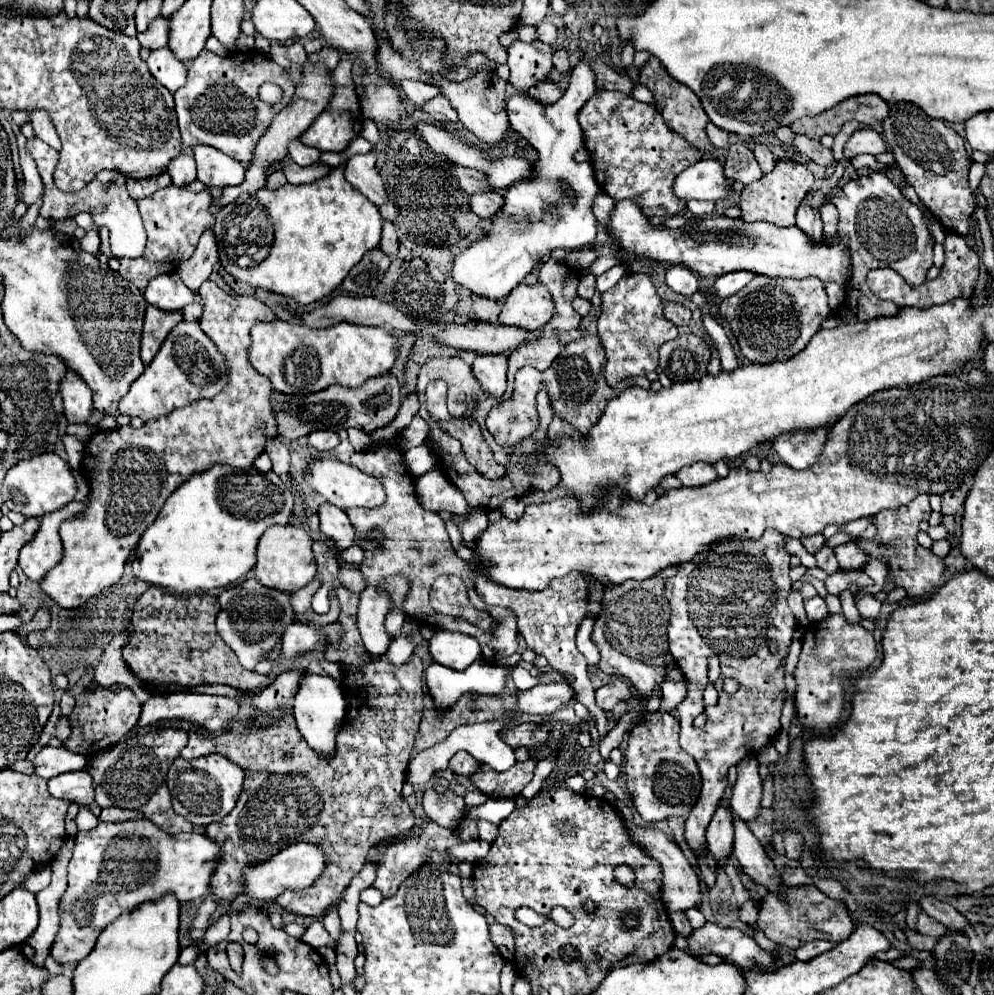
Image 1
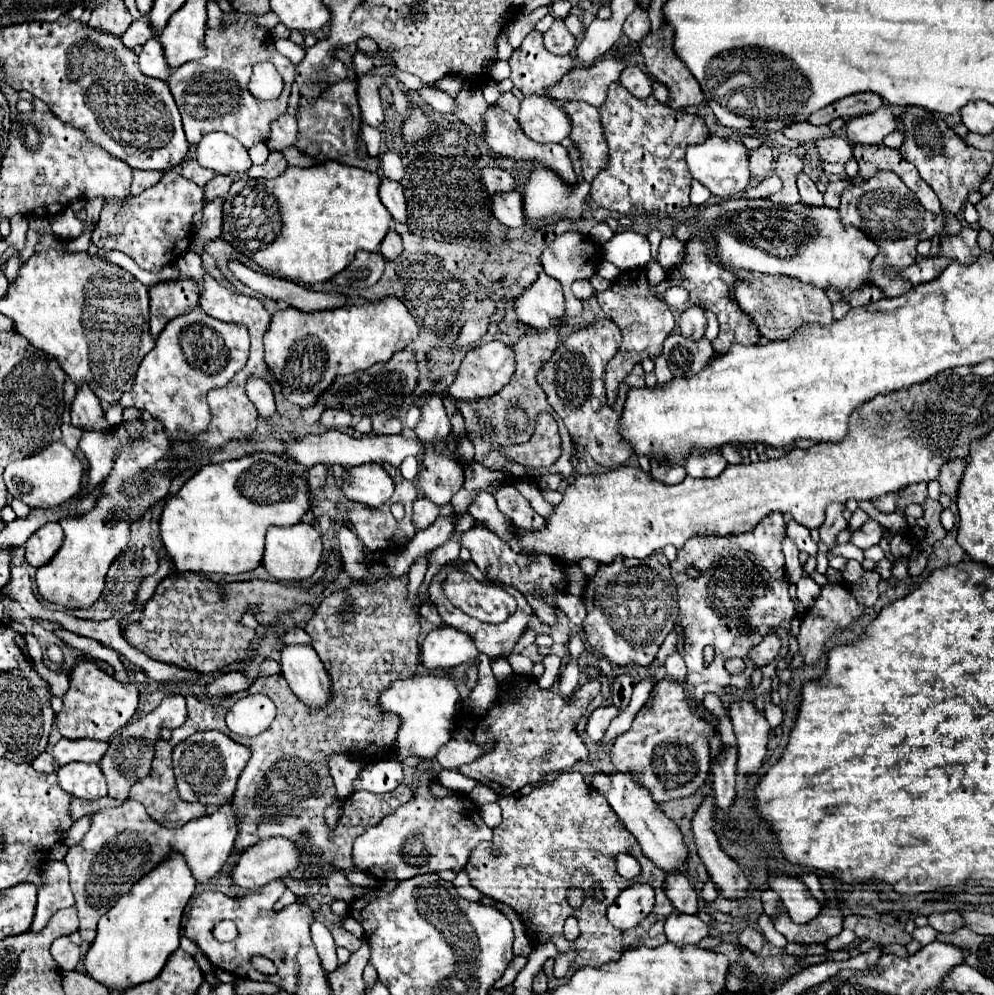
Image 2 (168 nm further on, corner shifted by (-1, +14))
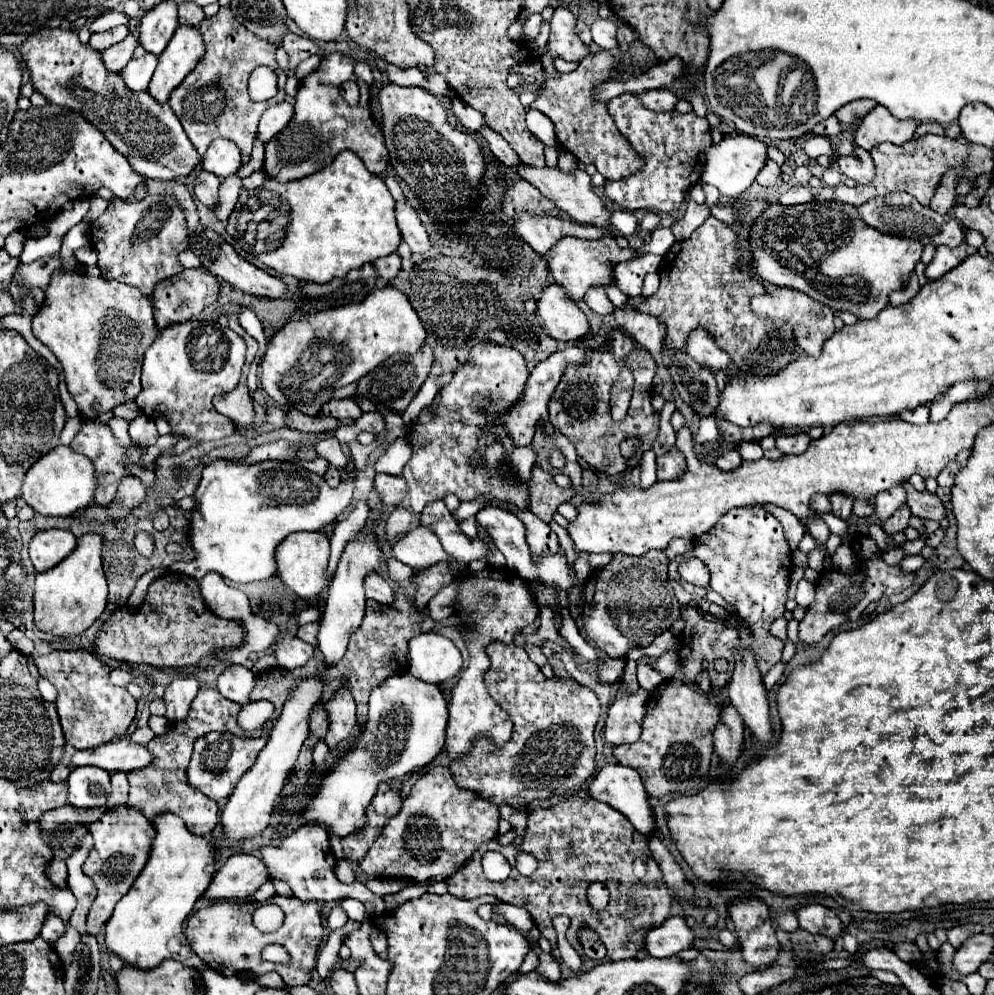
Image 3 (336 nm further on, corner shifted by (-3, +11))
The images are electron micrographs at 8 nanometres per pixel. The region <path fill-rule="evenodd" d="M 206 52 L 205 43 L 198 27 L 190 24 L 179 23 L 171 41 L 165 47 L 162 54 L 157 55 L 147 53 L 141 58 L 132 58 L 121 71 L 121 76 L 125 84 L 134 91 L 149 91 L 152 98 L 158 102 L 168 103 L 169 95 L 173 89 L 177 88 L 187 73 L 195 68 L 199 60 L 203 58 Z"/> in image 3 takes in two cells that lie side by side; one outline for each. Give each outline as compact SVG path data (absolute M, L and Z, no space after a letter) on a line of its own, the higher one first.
M179 23L171 41L159 55L157 69L147 87L152 98L168 103L171 91L183 82L205 52L205 43L198 27Z
M147 53L141 58L132 58L121 71L125 84L134 91L147 91L147 87L153 78L158 66L158 57Z

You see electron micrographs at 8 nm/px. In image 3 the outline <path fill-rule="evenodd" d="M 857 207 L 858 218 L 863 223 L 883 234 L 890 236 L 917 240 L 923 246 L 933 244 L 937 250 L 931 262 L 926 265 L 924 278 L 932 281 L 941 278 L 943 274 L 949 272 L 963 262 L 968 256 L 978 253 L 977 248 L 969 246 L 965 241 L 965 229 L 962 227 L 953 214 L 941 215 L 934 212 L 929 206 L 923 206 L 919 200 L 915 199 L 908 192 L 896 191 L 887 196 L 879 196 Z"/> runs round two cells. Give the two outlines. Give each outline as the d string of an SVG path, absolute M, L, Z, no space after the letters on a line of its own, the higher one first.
M896 191L887 196L879 196L857 207L858 218L863 223L883 234L890 236L917 240L923 246L933 244L933 246L959 246L966 239L965 229L962 227L953 214L941 215L934 212L929 206L923 206L919 200L915 199L908 192Z
M966 241L959 244L959 246L941 245L936 248L935 256L931 262L926 265L924 278L928 281L932 281L941 278L943 274L949 272L957 266L960 262L963 262L968 256L974 256L978 253L977 248L969 246Z

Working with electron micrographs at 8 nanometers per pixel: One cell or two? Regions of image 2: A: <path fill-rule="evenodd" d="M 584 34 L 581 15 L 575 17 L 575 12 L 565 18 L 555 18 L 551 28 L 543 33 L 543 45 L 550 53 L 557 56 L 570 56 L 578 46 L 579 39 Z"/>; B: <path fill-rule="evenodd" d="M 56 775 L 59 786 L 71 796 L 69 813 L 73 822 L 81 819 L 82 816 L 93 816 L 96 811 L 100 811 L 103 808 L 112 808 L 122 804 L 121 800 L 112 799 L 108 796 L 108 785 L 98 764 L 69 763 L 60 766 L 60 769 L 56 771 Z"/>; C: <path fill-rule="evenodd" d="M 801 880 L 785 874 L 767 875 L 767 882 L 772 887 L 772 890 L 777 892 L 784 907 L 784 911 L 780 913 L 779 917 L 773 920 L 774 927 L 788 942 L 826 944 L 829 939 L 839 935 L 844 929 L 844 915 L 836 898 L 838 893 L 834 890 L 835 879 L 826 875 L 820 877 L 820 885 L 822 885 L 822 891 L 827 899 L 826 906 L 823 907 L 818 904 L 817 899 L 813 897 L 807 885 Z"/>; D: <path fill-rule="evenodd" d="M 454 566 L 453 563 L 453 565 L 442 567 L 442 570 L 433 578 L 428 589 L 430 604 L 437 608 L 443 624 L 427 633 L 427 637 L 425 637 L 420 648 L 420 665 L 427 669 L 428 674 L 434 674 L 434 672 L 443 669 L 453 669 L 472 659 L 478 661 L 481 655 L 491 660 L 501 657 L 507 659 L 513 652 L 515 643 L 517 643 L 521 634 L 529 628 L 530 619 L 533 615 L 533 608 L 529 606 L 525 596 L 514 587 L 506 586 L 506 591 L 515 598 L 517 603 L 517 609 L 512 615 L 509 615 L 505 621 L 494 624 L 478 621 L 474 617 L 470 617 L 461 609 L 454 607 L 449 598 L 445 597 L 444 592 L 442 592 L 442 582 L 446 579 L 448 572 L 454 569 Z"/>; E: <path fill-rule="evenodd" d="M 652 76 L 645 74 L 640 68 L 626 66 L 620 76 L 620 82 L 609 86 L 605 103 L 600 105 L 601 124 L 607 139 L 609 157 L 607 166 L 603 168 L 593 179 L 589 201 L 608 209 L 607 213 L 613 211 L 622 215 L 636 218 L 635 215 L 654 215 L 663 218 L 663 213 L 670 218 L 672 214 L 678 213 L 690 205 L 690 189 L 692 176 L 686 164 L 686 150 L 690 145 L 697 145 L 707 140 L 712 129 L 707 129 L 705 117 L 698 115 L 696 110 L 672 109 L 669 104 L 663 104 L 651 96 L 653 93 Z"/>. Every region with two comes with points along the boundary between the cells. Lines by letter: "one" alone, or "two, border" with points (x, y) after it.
A: two, border (563, 18), (562, 21), (566, 27), (578, 39)
B: two, border (107, 796), (100, 796), (95, 799), (82, 799), (75, 796), (71, 798)
C: two, border (822, 907), (818, 914), (809, 922), (802, 924), (795, 922), (784, 911)
D: two, border (443, 625), (464, 632), (471, 639), (480, 655)
E: two, border (620, 81), (635, 96), (639, 98), (650, 96)

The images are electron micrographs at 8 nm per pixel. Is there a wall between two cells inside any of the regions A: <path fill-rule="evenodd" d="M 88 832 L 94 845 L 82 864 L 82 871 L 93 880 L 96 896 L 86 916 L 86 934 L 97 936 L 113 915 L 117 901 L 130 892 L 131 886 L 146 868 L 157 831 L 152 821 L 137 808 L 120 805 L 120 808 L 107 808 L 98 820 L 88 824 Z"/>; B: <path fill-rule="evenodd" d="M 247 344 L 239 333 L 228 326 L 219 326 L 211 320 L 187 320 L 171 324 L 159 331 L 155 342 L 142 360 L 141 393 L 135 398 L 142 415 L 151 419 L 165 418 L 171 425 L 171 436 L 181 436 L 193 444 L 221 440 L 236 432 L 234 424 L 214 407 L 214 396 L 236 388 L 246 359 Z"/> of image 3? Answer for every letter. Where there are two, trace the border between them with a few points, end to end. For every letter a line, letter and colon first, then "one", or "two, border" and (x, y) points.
A: one
B: one

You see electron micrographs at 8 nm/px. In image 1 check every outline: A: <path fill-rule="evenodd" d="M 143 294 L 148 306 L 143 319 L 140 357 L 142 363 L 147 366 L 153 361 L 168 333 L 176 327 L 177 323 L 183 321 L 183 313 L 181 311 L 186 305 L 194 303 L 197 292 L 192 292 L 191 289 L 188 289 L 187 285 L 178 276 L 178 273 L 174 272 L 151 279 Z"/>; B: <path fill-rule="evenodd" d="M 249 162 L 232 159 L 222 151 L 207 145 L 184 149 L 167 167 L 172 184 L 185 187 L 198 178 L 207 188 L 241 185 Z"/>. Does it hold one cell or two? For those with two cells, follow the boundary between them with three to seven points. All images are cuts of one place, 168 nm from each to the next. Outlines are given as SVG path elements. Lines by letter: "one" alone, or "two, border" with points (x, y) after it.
A: two, border (148, 305), (155, 306), (161, 310), (178, 310), (180, 312)
B: two, border (192, 150), (195, 164), (197, 177)

